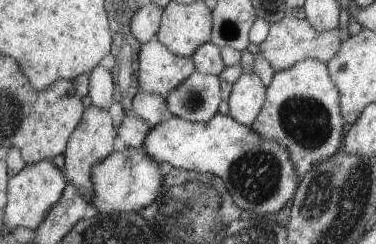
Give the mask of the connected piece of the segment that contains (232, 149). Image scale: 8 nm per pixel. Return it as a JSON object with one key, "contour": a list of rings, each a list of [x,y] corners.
{"contour":[[[215,114],[207,122],[189,122],[168,115],[147,132],[141,148],[155,162],[184,171],[211,173],[224,179],[233,202],[246,212],[277,214],[296,194],[300,178],[289,152],[275,140],[265,140],[229,115]]]}

